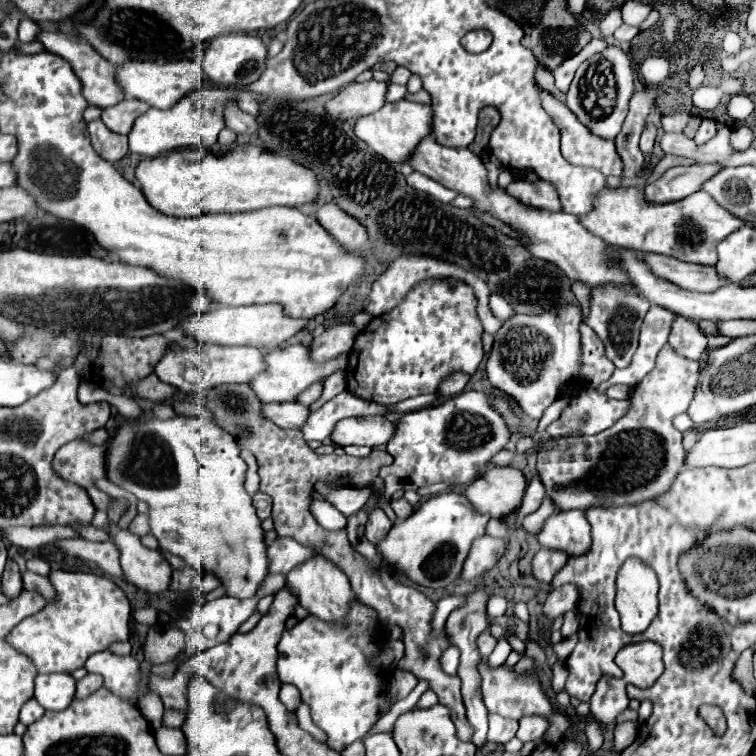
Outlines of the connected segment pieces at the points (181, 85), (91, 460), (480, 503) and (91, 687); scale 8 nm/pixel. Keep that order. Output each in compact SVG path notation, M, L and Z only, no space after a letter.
M180 59L180 61L128 61L122 67L118 67L118 83L124 89L128 97L136 97L146 101L150 107L156 109L168 109L176 105L182 97L188 93L200 89L204 77L204 69L192 61L192 59Z
M76 439L60 447L52 459L52 469L60 479L80 485L90 495L100 511L108 511L112 497L100 491L94 481L106 477L106 443L92 445L86 439Z
M488 467L482 477L468 485L464 495L478 513L492 519L504 519L520 507L524 487L526 479L520 469Z
M88 673L84 679L80 679L80 681L78 681L78 685L76 685L76 697L78 697L78 699L88 697L88 695L90 695L90 693L94 693L96 689L100 689L100 687L102 687L102 683L104 683L102 675Z

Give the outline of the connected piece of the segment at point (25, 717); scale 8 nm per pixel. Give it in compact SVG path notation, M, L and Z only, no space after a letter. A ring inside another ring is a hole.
M30 699L28 703L24 703L22 711L20 711L20 723L30 725L34 721L38 721L44 715L44 707L40 707L40 703L36 699Z

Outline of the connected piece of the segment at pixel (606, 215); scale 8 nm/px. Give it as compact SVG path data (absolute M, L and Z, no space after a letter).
M616 187L602 189L592 201L592 211L580 215L578 221L596 237L602 237L606 243L634 249L634 251L652 251L666 253L680 261L716 265L716 245L728 237L738 227L746 225L744 221L728 215L712 197L704 191L692 193L686 199L672 203L650 203L642 189L636 187Z

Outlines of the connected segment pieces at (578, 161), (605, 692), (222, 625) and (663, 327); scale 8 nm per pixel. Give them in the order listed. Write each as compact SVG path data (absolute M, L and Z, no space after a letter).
M540 89L540 99L542 99L542 107L548 111L548 115L552 117L554 125L560 129L560 137L562 137L562 155L568 163L572 165L584 165L584 167L592 167L598 169L600 173L608 173L608 175L622 175L622 163L620 157L616 155L616 147L614 141L606 141L606 139L596 139L596 135L588 135L588 127L584 127L576 115L572 115L572 111L568 111L568 107L556 99L554 95L550 95L546 89Z
M604 675L596 683L596 691L590 699L590 711L598 721L614 723L616 717L628 707L628 701L624 679Z
M280 573L269 574L252 599L220 597L220 599L206 601L206 603L202 603L200 607L196 607L196 609L190 613L190 621L192 621L192 627L194 627L194 637L190 637L190 641L186 643L184 655L186 655L186 657L194 657L196 653L202 653L202 651L206 651L206 649L210 649L210 647L216 647L216 645L220 645L220 643L226 643L226 641L238 631L238 627L256 611L256 603L258 603L260 598L278 592L285 584L286 575Z
M652 305L640 327L640 345L638 345L638 351L636 351L632 363L626 369L616 369L614 375L606 383L596 387L596 391L604 393L608 387L612 387L616 383L630 385L630 387L640 383L654 369L656 355L668 341L668 327L672 325L672 315L674 315L672 311Z

